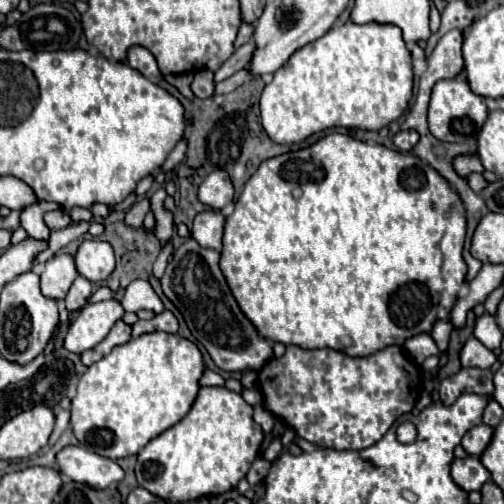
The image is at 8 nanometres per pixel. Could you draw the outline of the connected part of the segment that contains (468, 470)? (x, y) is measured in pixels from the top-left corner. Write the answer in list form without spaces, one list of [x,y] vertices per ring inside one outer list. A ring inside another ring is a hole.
[[[467,456],[467,458],[455,458],[451,462],[451,478],[459,488],[471,492],[471,490],[479,490],[489,480],[489,472],[479,462],[479,458]]]

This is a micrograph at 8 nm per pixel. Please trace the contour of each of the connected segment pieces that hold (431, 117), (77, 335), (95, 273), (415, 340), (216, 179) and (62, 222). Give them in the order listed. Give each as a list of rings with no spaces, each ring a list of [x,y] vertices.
[[[439,80],[433,86],[431,92],[431,102],[429,102],[429,112],[427,112],[427,122],[429,122],[429,132],[441,140],[441,142],[473,142],[477,134],[481,132],[481,126],[487,118],[487,106],[485,98],[477,96],[471,92],[467,82],[459,80]]]
[[[117,300],[105,302],[87,302],[75,322],[71,322],[65,334],[65,348],[69,352],[81,354],[93,346],[97,346],[113,328],[113,324],[123,318],[125,310]]]
[[[85,240],[79,246],[75,264],[83,278],[87,278],[93,284],[99,284],[105,278],[109,278],[115,270],[113,248],[101,240]]]
[[[429,332],[413,336],[403,346],[405,346],[407,354],[411,356],[411,360],[415,360],[417,364],[421,364],[427,356],[435,356],[437,354],[437,344],[435,344],[435,340],[431,338]]]
[[[225,170],[211,172],[205,178],[205,182],[199,186],[199,200],[213,210],[223,210],[227,204],[231,204],[233,184],[231,184],[229,174]]]
[[[53,210],[53,212],[47,212],[47,214],[45,214],[45,224],[47,224],[49,230],[53,232],[53,230],[63,230],[63,228],[67,228],[67,226],[71,226],[71,224],[77,224],[77,222],[73,222],[67,212],[63,212],[63,210]]]

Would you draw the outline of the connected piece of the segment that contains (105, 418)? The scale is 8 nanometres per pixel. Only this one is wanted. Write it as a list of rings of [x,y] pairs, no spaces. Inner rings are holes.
[[[151,332],[115,346],[105,358],[91,364],[79,378],[77,394],[71,400],[71,426],[79,444],[99,456],[119,460],[137,454],[149,440],[177,424],[191,408],[197,392],[199,378],[203,374],[203,358],[199,348],[181,338],[179,334]]]

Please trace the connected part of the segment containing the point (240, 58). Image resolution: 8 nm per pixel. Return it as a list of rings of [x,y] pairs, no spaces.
[[[251,42],[243,44],[241,48],[237,48],[237,50],[221,64],[221,68],[215,72],[213,80],[215,80],[215,82],[221,82],[221,80],[231,78],[235,72],[239,72],[241,68],[245,68],[247,60],[251,60]]]

